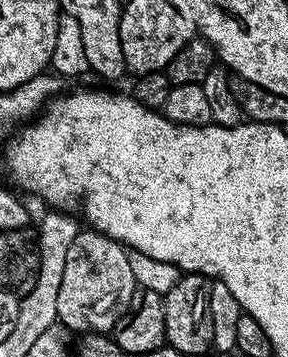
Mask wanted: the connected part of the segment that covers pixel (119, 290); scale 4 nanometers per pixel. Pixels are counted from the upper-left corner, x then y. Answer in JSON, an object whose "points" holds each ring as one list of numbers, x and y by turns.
{"points":[[90,228,80,229,73,240,69,252,65,252,65,272,61,275,61,289,57,291,57,319,68,331,111,332,115,324,131,303,131,297,137,287,133,280,133,271,129,269,127,250,122,242,114,242,108,234,101,234]]}

